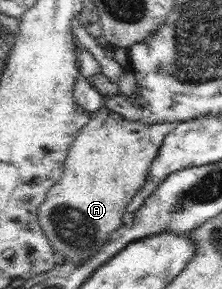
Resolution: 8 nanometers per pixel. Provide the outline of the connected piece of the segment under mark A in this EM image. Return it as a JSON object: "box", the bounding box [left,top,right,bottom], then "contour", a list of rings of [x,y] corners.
{"box":[37,106,159,266],"contour":[[[104,106],[90,113],[89,122],[78,132],[69,147],[61,178],[49,189],[37,213],[43,234],[54,251],[63,256],[62,261],[73,262],[76,266],[83,264],[96,255],[108,241],[109,235],[127,220],[125,208],[145,184],[159,149],[151,142],[149,125],[143,121],[127,120]]]}

